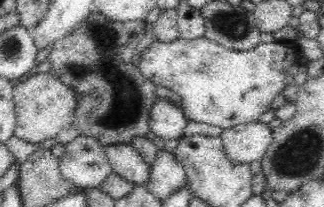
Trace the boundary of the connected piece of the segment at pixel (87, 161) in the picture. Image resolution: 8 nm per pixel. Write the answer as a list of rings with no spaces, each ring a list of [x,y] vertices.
[[[80,135],[74,141],[64,145],[66,151],[59,158],[59,169],[62,176],[71,184],[83,189],[99,188],[99,186],[111,175],[110,162],[106,158],[106,145],[100,144],[94,137]]]

